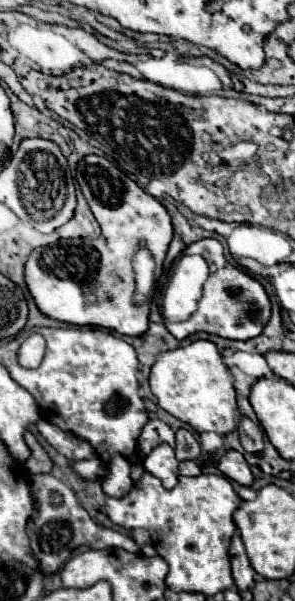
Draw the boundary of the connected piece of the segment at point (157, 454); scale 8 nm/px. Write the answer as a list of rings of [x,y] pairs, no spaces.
[[[168,444],[156,446],[144,458],[144,470],[160,478],[164,488],[174,488],[178,482],[178,460],[174,456],[174,450]]]

